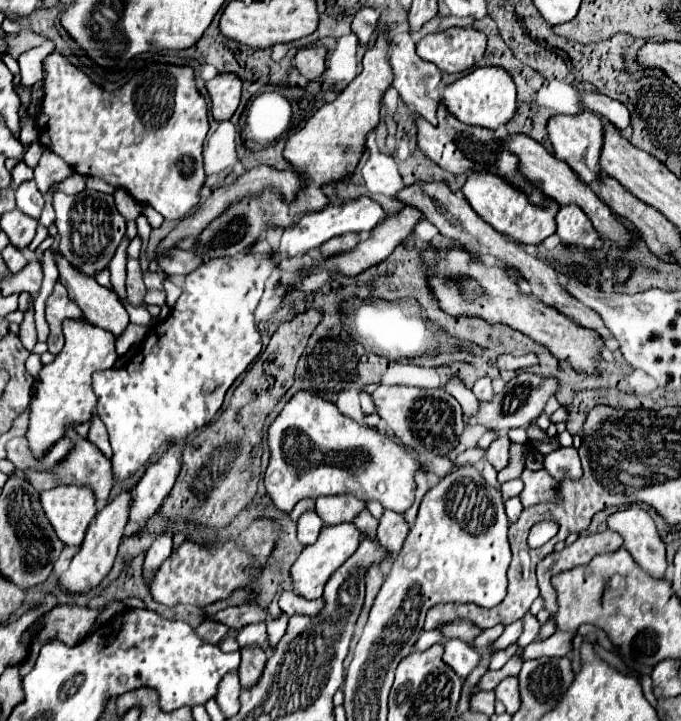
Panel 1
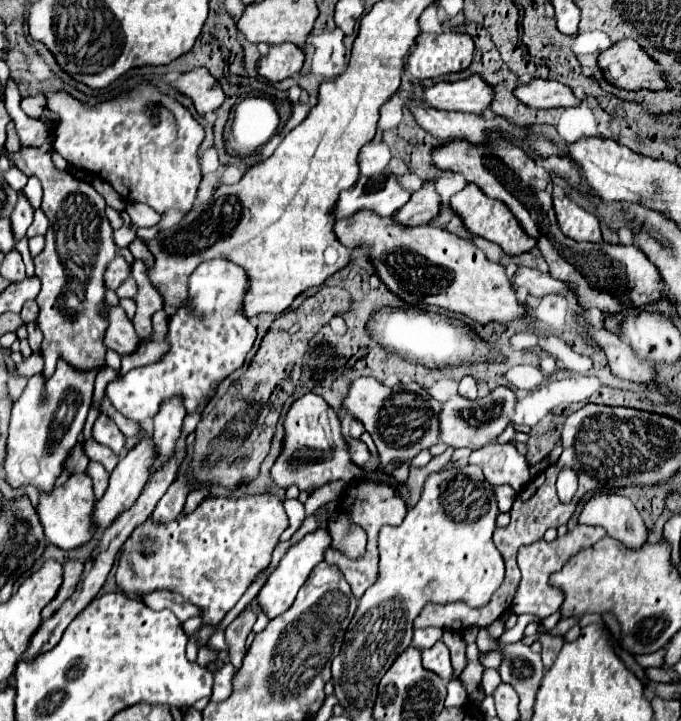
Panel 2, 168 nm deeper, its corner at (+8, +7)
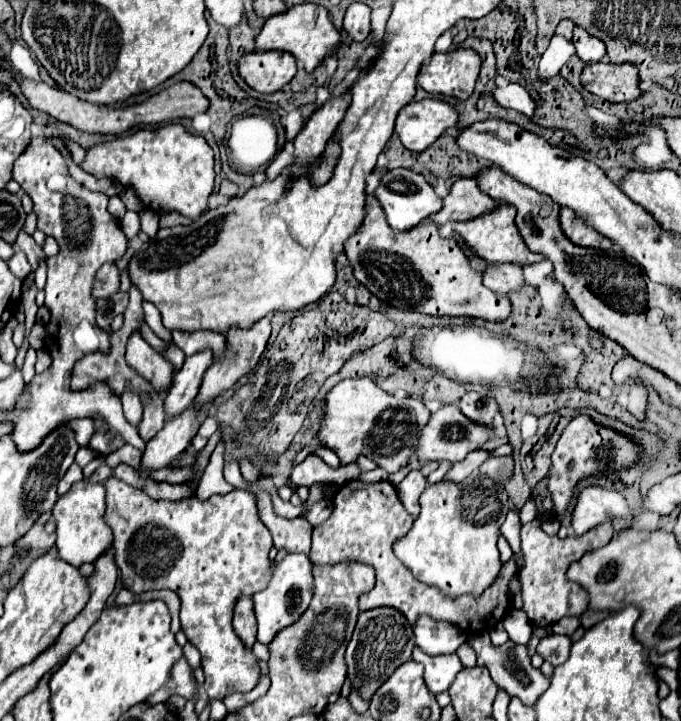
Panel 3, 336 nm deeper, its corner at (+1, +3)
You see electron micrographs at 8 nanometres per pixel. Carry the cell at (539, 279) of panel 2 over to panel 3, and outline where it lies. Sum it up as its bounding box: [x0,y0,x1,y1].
[473,258,525,296]

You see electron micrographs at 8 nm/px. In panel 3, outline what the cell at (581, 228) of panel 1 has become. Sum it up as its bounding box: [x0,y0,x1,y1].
[561,208,611,250]

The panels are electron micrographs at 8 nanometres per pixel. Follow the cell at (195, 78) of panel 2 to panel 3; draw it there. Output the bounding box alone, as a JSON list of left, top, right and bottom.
[17,76,209,134]

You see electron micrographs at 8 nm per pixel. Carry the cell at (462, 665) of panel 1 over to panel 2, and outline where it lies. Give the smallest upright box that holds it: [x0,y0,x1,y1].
[422,640,452,680]

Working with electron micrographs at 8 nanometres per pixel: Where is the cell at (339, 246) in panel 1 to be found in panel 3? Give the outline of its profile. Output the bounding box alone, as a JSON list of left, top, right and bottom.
[345,194,511,322]

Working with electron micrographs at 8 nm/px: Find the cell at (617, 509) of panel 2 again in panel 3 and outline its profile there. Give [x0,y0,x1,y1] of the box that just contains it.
[573,486,633,534]

